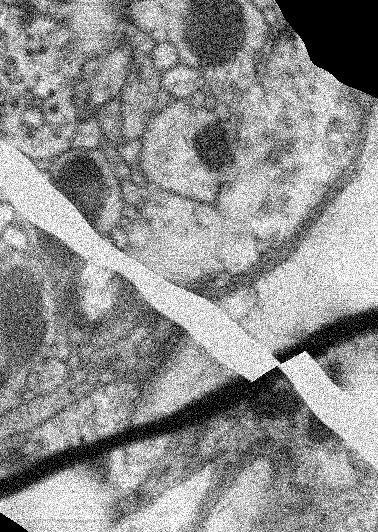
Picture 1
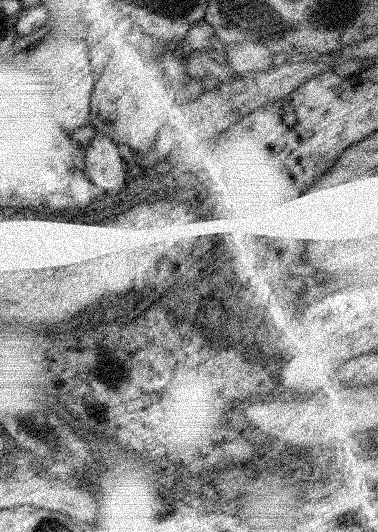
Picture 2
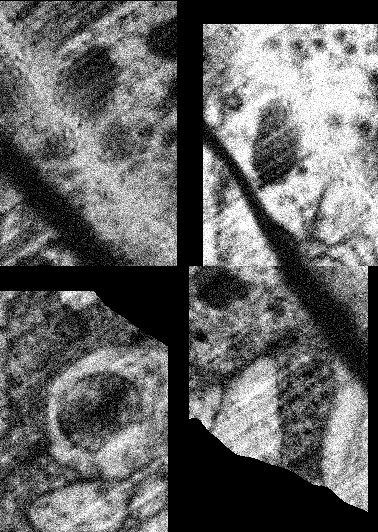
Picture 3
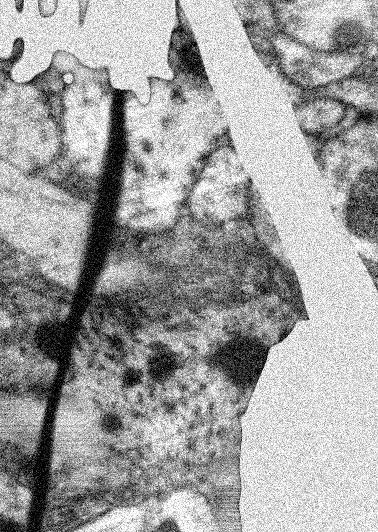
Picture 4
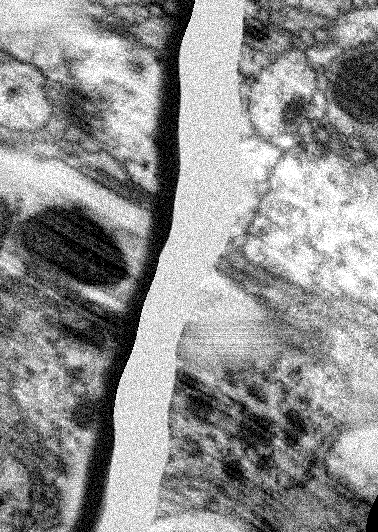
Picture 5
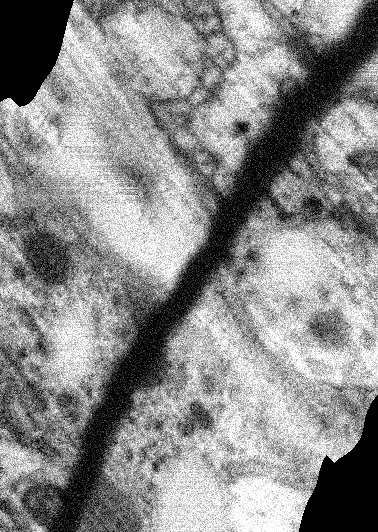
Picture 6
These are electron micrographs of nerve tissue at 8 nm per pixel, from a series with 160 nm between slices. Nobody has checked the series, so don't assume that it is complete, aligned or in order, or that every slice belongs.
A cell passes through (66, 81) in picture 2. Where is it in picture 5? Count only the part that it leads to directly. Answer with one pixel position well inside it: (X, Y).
(280, 99)

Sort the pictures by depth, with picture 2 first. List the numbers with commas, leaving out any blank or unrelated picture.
2, 1, 5, 6, 4, 3

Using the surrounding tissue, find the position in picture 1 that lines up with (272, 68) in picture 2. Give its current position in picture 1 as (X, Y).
(47, 384)

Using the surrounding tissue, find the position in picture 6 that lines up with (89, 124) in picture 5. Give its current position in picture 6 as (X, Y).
(224, 118)

